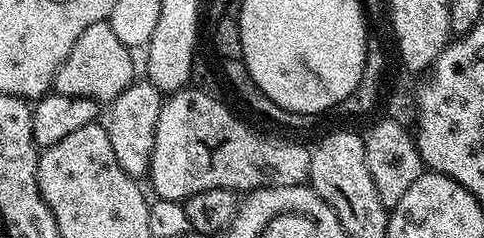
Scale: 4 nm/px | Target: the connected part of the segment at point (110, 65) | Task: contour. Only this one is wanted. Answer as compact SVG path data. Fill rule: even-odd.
M108 21L91 25L83 29L79 41L75 41L75 49L67 53L67 61L63 61L55 73L52 90L58 95L87 97L99 105L108 105L115 97L119 97L119 93L123 93L123 89L134 83L133 55L134 52L116 37Z

